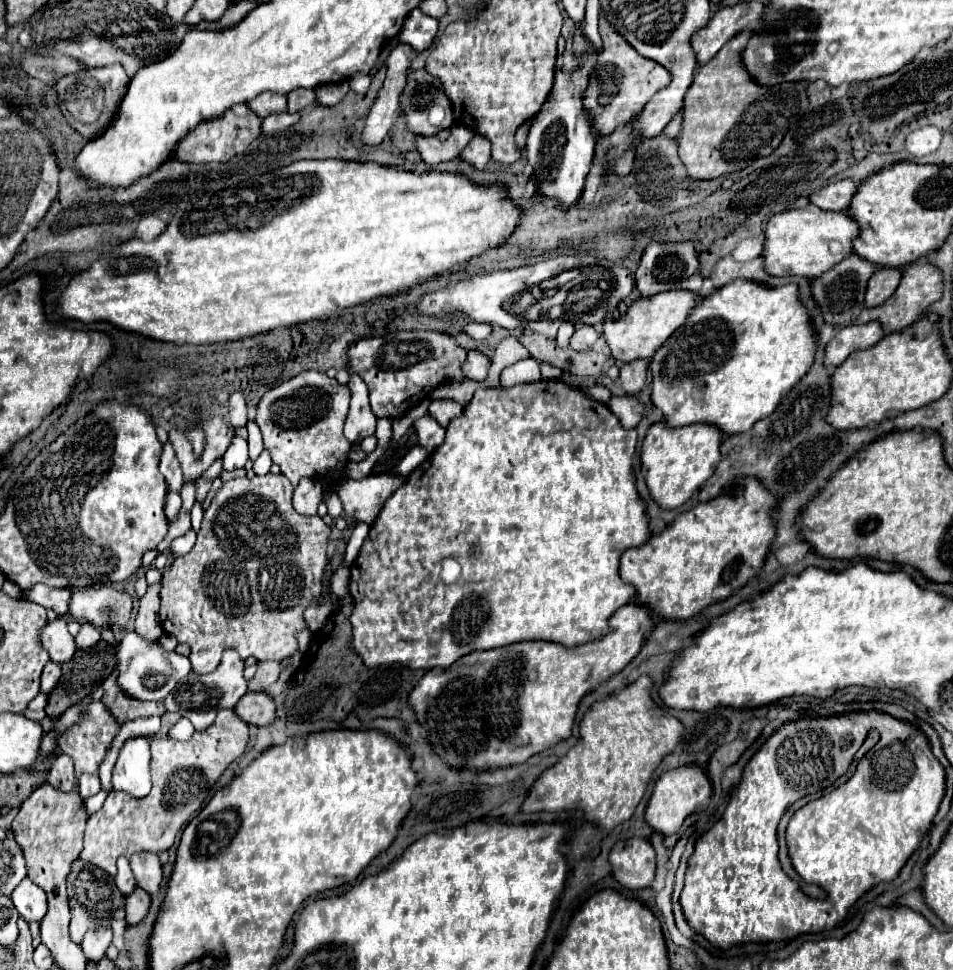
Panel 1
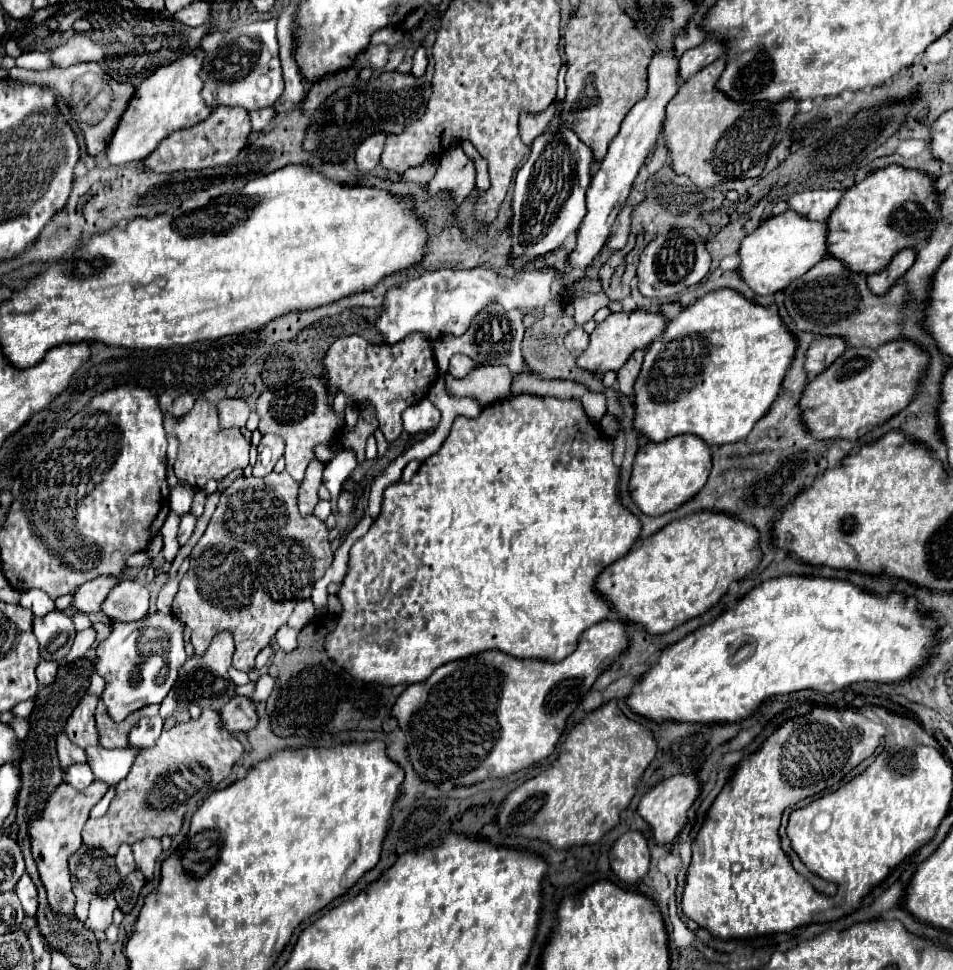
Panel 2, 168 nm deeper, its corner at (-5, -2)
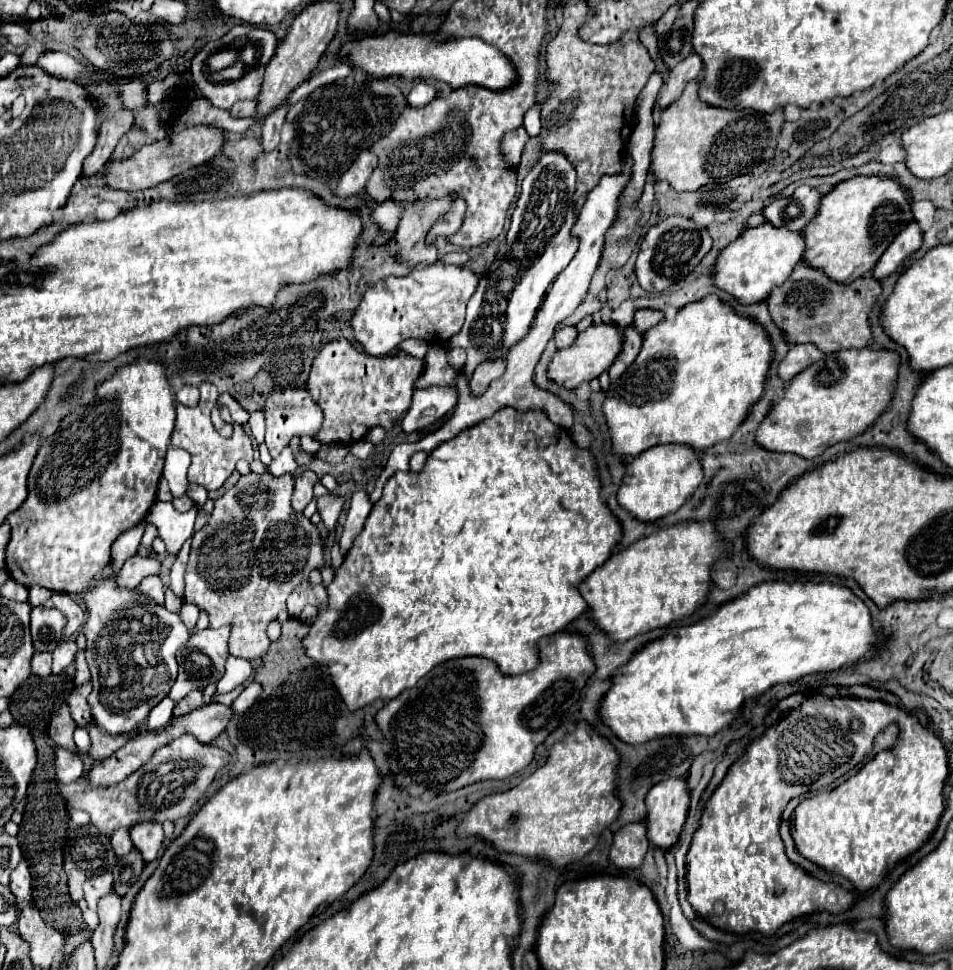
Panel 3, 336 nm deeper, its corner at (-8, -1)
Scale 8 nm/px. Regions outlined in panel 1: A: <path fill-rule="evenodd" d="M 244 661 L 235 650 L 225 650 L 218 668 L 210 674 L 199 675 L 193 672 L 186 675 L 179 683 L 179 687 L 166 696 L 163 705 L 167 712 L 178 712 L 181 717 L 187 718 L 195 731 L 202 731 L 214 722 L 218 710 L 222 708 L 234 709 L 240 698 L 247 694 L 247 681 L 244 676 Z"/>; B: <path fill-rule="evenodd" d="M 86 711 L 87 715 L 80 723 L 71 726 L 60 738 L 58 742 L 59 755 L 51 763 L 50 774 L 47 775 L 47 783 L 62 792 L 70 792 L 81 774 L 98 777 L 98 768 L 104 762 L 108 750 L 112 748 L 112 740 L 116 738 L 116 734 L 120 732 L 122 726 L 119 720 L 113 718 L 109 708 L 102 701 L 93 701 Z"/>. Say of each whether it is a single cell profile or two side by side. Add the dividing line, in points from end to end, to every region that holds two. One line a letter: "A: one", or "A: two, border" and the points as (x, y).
A: one
B: two, border (59, 752), (67, 755), (72, 760), (74, 779), (76, 781)

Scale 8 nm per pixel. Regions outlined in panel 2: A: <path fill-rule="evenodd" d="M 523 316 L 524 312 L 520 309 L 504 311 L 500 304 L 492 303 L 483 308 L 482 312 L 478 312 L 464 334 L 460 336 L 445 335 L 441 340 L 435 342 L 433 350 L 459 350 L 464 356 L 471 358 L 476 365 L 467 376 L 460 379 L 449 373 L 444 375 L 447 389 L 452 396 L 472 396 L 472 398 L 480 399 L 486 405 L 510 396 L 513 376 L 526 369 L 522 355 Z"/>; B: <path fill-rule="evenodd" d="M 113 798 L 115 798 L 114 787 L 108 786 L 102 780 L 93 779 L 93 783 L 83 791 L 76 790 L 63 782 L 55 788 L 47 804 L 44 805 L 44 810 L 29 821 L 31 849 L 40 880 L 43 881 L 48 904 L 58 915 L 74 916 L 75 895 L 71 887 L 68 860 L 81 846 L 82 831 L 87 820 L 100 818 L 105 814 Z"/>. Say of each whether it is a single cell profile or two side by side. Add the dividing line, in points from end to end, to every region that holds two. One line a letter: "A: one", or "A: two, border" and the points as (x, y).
A: two, border (476, 366), (504, 365), (513, 375)
B: two, border (110, 787), (88, 812), (90, 818)

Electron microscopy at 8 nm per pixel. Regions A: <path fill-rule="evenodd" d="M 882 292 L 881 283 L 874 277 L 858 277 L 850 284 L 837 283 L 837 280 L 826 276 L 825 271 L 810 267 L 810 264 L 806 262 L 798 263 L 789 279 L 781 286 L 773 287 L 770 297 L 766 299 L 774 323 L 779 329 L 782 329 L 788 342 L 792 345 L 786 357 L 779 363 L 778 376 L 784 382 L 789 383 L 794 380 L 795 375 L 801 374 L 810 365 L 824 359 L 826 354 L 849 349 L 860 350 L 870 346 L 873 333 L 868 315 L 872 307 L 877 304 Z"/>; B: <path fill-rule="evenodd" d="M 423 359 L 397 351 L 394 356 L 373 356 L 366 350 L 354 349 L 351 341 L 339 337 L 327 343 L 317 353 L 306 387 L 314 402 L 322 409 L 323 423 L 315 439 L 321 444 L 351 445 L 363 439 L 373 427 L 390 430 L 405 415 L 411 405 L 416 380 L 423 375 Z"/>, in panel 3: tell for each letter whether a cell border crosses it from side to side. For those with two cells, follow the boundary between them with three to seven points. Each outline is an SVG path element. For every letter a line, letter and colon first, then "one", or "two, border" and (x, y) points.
A: two, border (792, 345), (795, 342), (809, 342), (827, 353)
B: one

